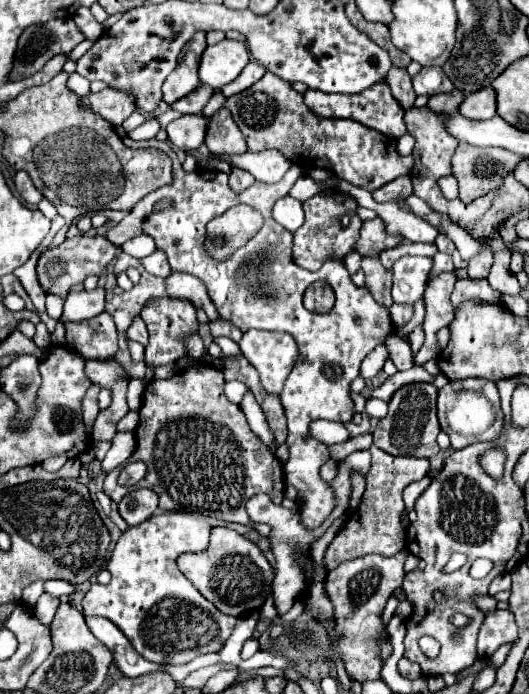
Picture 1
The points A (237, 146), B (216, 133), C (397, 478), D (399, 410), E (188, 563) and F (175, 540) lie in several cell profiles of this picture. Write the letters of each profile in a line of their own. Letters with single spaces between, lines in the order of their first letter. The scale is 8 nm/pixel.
A B
C
D
E
F

